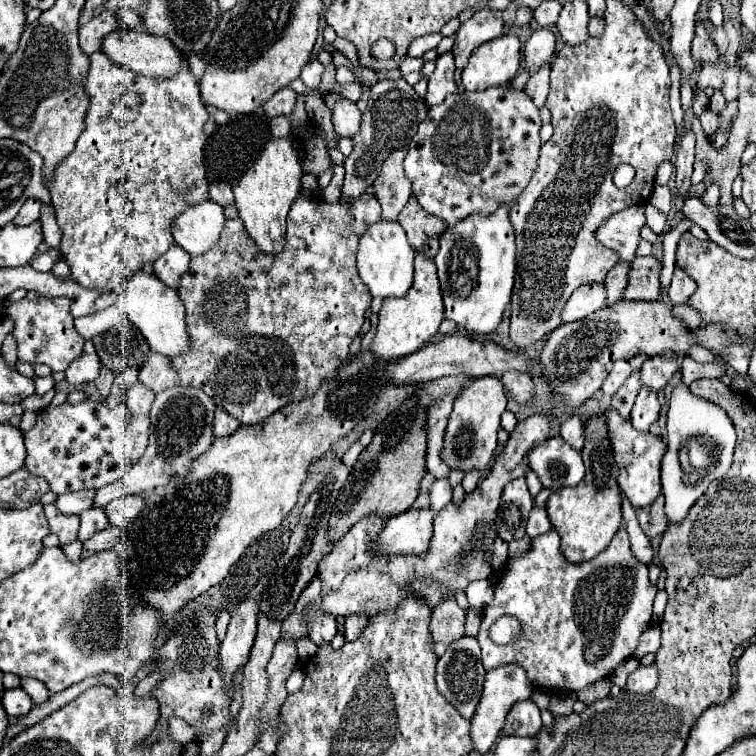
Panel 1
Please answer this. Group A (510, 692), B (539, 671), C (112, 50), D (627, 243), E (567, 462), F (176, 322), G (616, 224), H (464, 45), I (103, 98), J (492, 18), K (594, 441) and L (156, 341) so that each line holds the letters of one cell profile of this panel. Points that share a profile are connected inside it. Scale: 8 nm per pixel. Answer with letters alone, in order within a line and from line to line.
A
B
C
D G
E
F L
H J
I
K

